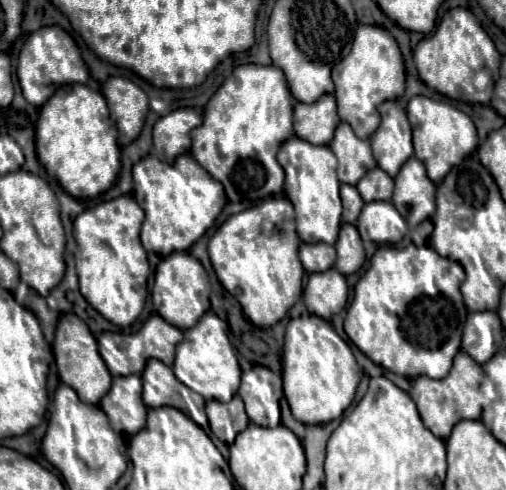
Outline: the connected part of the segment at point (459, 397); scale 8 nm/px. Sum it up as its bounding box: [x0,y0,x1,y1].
[409,352,483,440]

